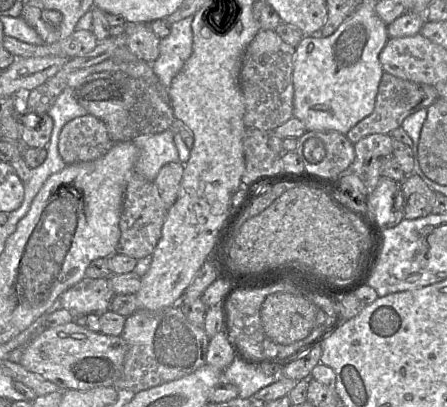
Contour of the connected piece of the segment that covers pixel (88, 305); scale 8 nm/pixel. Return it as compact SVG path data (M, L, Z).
M84 277L60 296L62 308L68 310L74 319L87 314L102 315L109 310L110 302L114 297L110 287L109 277L89 278Z

